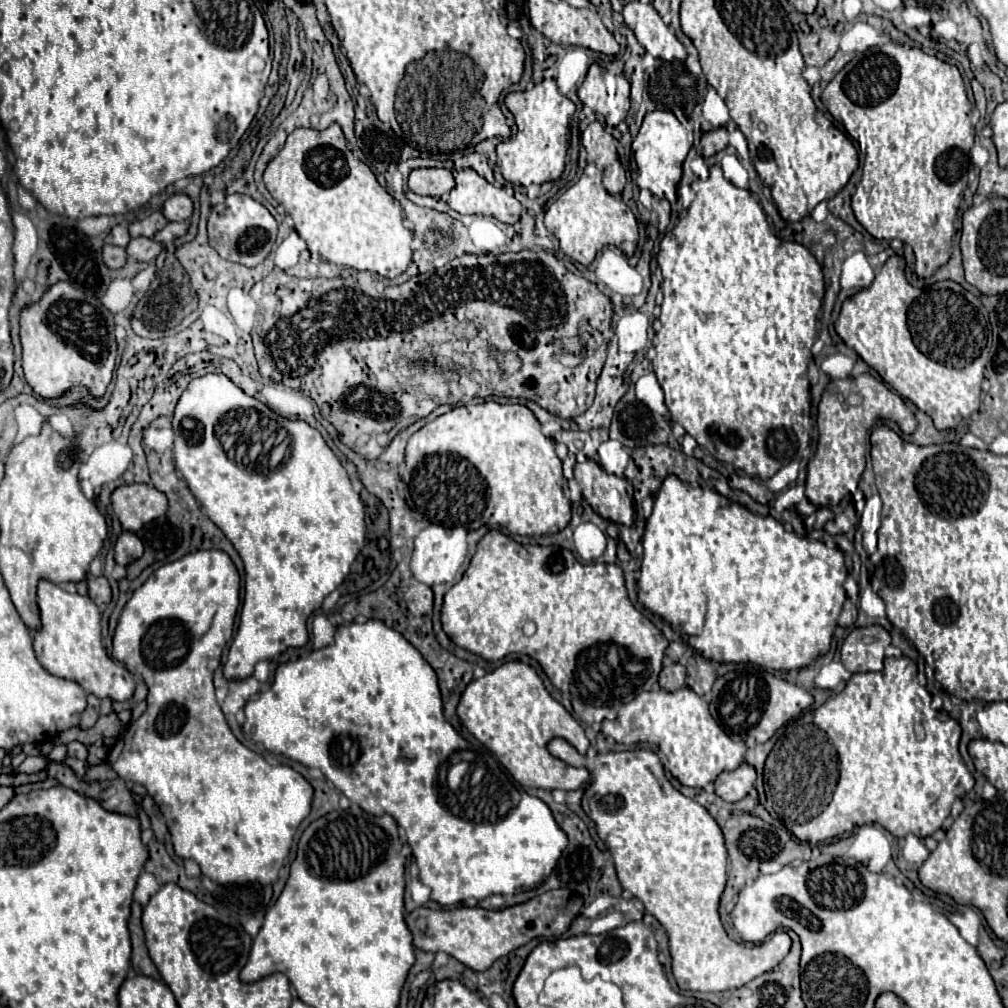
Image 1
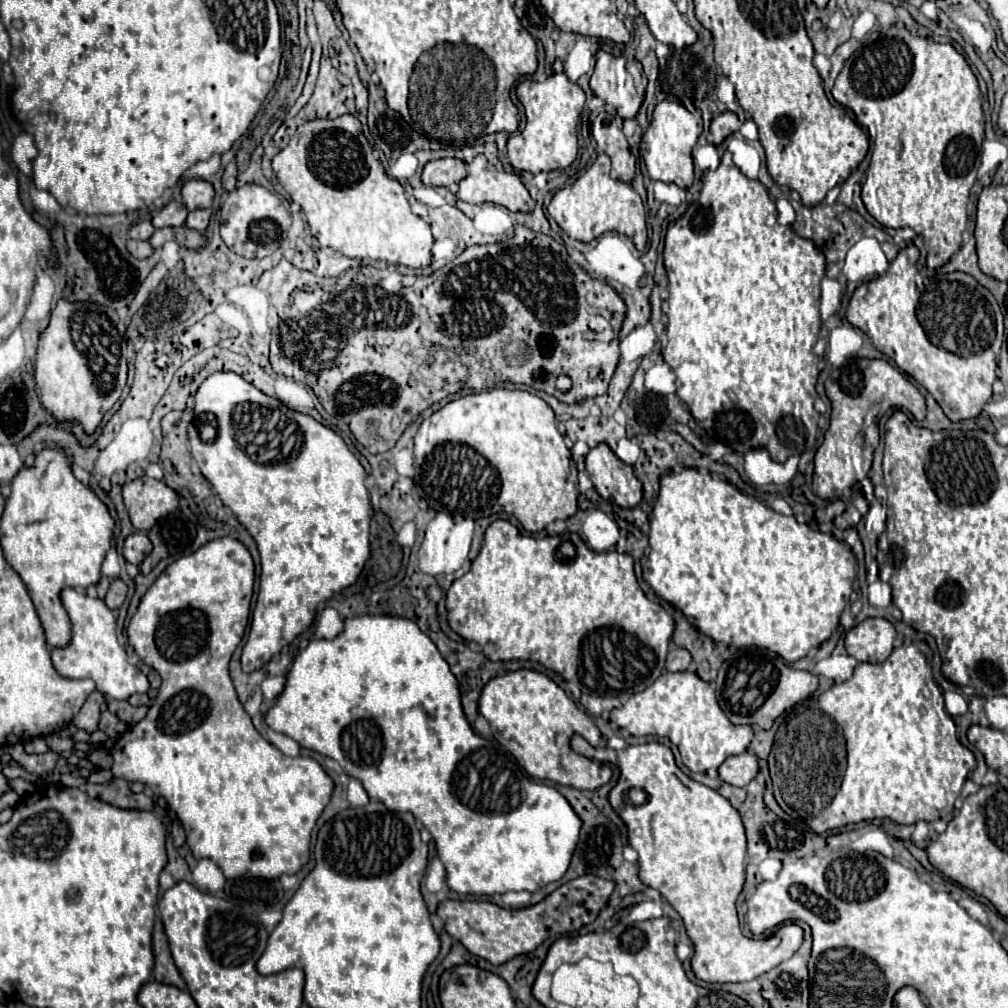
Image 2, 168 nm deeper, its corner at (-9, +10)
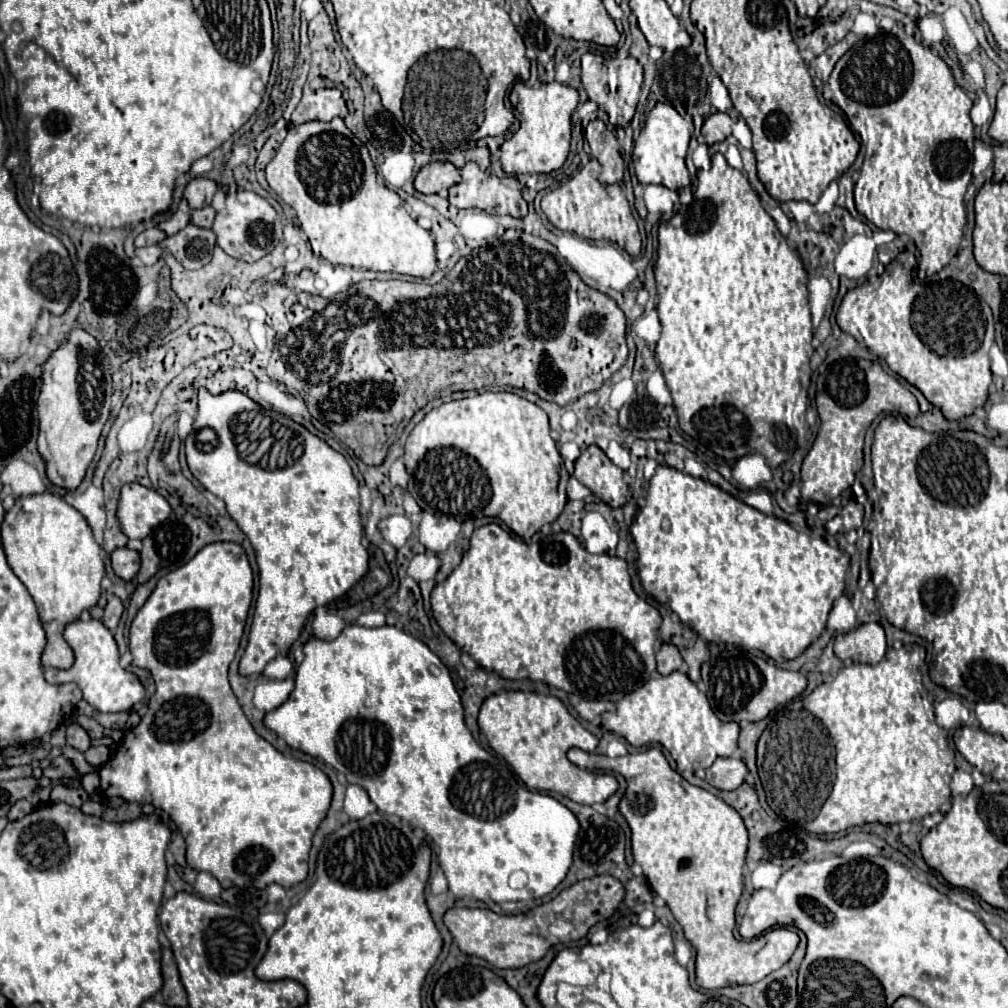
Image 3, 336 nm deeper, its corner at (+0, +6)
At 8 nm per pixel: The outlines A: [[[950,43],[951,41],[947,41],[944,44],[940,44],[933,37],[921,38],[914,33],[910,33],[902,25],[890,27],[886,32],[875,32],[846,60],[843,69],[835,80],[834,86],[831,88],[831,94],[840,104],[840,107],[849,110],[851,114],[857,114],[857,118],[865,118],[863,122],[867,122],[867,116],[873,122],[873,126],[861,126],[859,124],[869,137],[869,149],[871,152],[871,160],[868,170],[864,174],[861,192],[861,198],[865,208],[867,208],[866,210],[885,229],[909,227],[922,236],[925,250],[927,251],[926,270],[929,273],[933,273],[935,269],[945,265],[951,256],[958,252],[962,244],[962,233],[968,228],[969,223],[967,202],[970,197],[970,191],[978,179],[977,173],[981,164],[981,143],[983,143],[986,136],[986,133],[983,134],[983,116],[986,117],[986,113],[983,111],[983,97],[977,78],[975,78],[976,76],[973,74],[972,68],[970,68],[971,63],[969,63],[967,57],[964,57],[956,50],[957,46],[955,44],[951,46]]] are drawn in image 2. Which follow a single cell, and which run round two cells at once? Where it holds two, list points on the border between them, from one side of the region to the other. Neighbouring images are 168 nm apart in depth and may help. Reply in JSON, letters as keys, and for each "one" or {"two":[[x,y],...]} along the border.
{"A":"one"}

